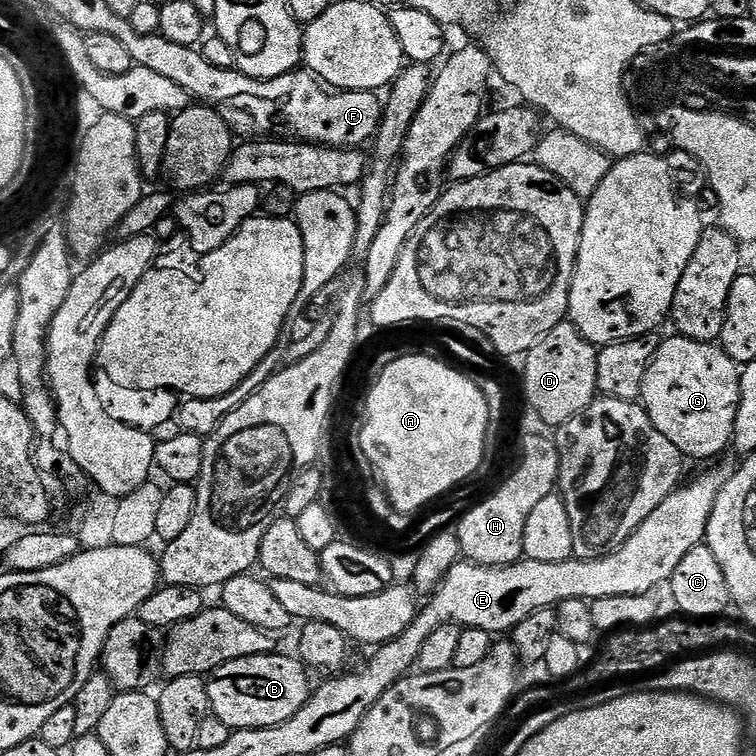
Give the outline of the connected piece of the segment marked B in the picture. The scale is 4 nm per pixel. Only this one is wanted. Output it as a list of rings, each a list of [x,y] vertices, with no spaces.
[[[295,655],[251,656],[226,662],[207,677],[208,707],[227,728],[273,728],[298,714],[310,695],[309,669]]]

